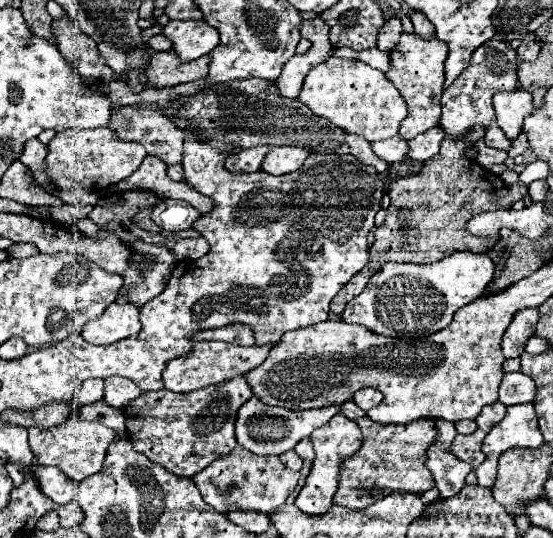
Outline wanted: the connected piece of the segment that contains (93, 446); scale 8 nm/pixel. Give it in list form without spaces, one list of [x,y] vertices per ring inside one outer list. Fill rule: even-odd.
[[[68,421],[52,429],[30,429],[30,447],[38,459],[38,465],[56,465],[68,477],[80,482],[102,469],[102,461],[106,457],[106,449],[116,441],[116,433],[100,423],[88,421]]]

